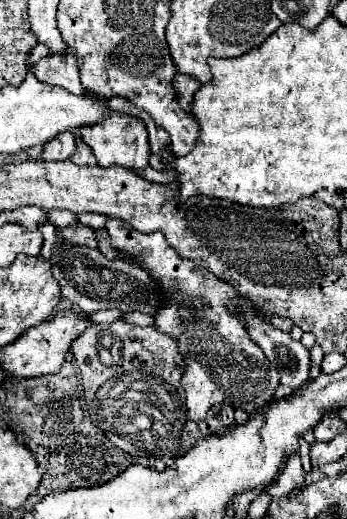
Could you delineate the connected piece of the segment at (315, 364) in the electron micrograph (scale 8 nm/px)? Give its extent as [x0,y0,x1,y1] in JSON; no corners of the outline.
[308,345,322,381]

